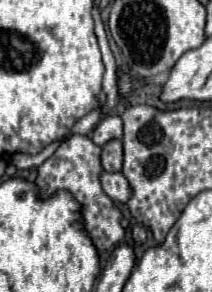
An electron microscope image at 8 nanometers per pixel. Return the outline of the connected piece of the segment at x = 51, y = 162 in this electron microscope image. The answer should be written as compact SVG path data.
M72 135L70 139L62 141L60 147L38 167L36 185L42 199L52 197L58 189L68 189L72 197L80 203L84 229L90 235L96 249L112 251L124 239L124 229L120 225L122 219L120 209L114 205L114 201L104 193L100 185L100 175L102 175L100 155L102 155L102 147L96 145L88 135Z

